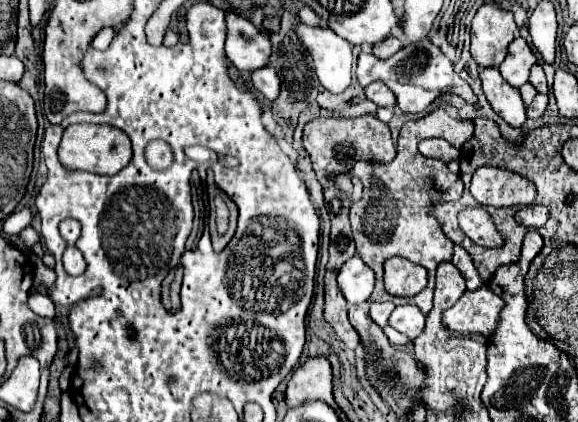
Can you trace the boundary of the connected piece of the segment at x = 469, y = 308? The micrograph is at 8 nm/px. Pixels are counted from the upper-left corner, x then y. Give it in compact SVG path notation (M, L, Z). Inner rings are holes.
M480 287L476 291L466 291L458 303L444 313L444 317L454 319L454 329L460 334L477 333L489 340L496 329L496 295L490 287Z

